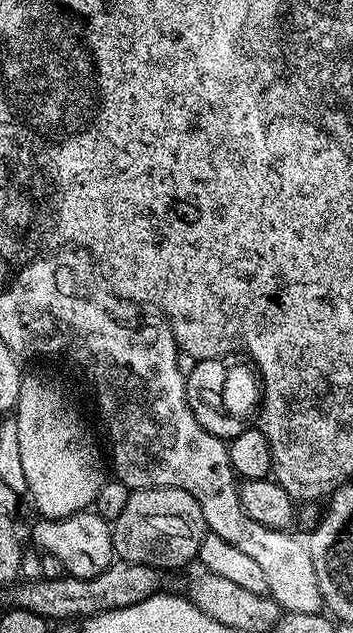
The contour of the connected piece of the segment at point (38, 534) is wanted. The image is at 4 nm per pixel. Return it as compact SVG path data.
M89 509L67 518L39 517L34 526L33 545L39 551L56 556L64 564L66 574L71 578L100 576L115 561L114 535L111 523Z

